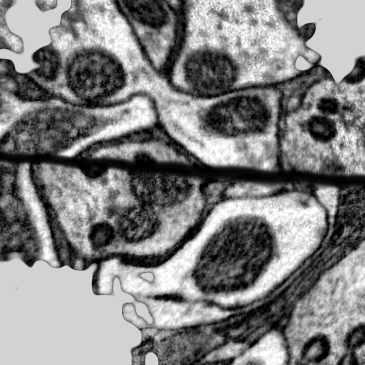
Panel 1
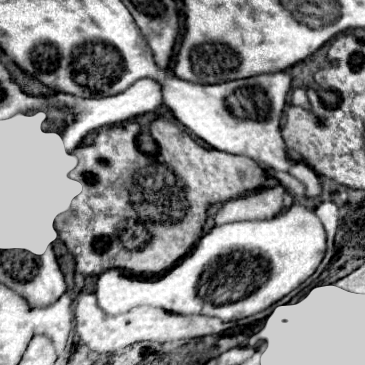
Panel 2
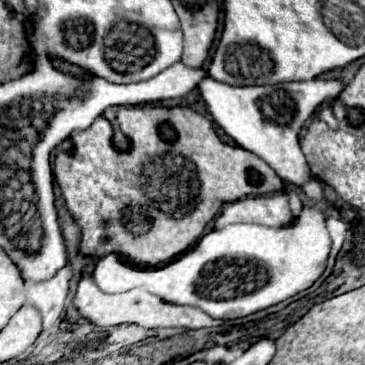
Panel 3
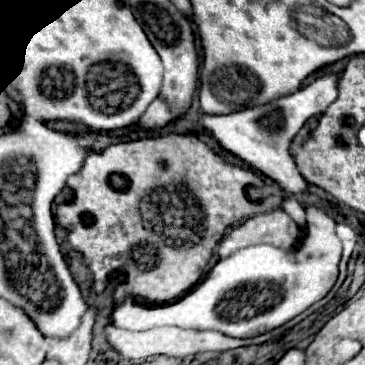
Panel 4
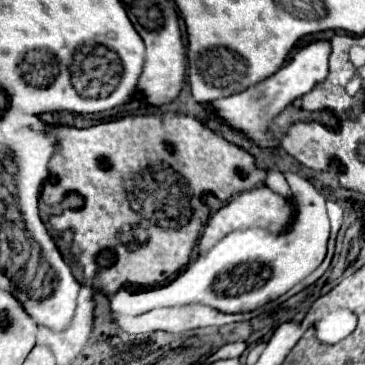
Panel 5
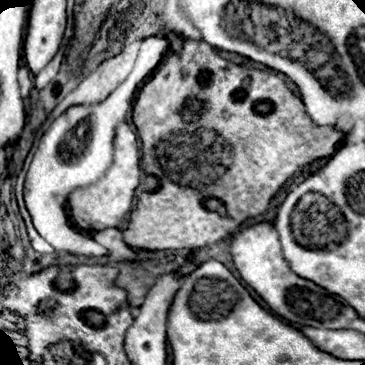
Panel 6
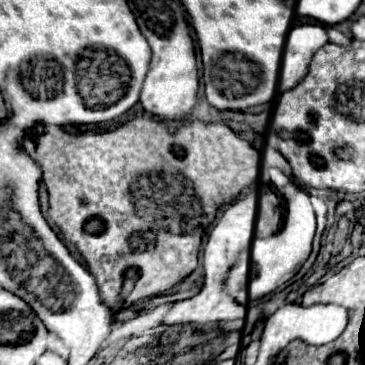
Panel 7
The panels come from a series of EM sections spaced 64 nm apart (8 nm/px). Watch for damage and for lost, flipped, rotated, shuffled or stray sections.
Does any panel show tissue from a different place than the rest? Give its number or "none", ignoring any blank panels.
none

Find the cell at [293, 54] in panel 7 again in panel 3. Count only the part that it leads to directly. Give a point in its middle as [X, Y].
[257, 117]

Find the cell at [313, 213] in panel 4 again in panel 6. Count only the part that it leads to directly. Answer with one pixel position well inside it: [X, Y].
[73, 151]

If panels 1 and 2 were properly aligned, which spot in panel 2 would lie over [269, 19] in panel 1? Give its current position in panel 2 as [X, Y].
[270, 8]

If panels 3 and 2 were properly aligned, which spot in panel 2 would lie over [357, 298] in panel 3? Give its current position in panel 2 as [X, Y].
[362, 277]

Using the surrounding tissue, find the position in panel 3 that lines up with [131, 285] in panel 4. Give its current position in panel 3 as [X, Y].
[119, 247]

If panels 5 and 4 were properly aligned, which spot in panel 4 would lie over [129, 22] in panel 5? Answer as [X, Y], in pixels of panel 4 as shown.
[145, 41]

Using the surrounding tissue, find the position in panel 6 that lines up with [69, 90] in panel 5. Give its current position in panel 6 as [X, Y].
[328, 195]

